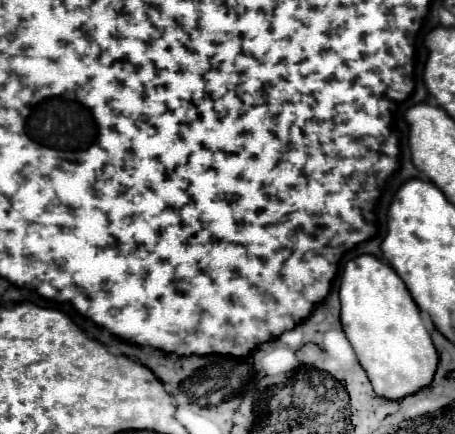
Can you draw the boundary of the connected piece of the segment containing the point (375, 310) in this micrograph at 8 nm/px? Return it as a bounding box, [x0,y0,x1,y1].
[340,255,438,401]

